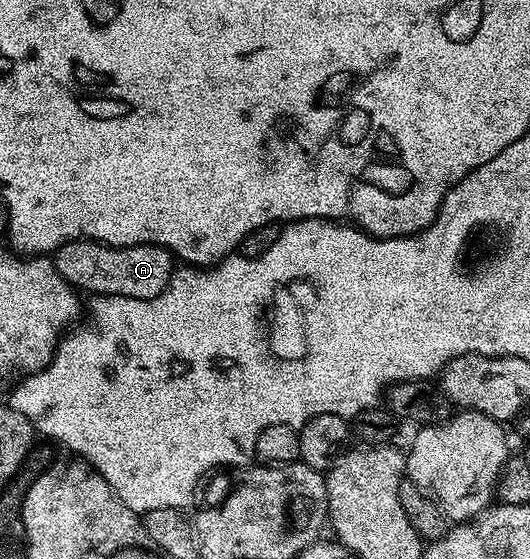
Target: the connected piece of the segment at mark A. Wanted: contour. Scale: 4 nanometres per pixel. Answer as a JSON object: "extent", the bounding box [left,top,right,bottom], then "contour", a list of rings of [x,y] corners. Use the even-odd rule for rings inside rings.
{"extent":[51,240,174,300],"contour":[[[71,240],[56,249],[51,262],[64,281],[81,293],[88,292],[92,296],[129,296],[149,300],[162,294],[174,275],[172,253],[156,244],[112,248],[97,240]]]}

